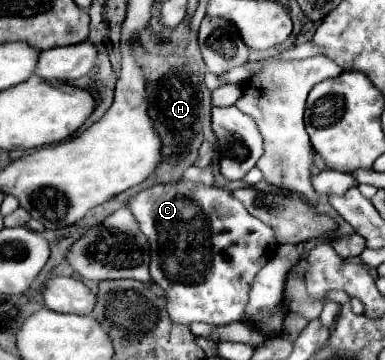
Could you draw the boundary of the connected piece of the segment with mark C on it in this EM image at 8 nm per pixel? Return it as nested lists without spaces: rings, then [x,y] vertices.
[[[179,180],[175,184],[155,184],[157,188],[145,188],[141,190],[139,194],[135,194],[131,200],[129,200],[129,210],[133,212],[133,216],[137,218],[139,222],[139,228],[141,232],[147,236],[149,240],[149,246],[151,246],[151,280],[155,284],[159,284],[163,290],[165,290],[165,296],[167,296],[167,312],[169,312],[169,318],[173,324],[183,324],[183,326],[191,326],[193,322],[207,322],[207,324],[213,324],[213,326],[227,326],[227,324],[233,324],[233,322],[239,322],[243,316],[245,316],[245,308],[247,308],[247,302],[249,302],[249,290],[251,290],[251,284],[257,276],[257,272],[275,256],[277,252],[277,240],[275,240],[275,234],[273,230],[263,224],[261,220],[257,220],[255,216],[251,216],[245,206],[235,200],[231,196],[231,192],[223,190],[223,188],[217,188],[217,186],[195,186],[193,182],[185,182],[185,180]]]

